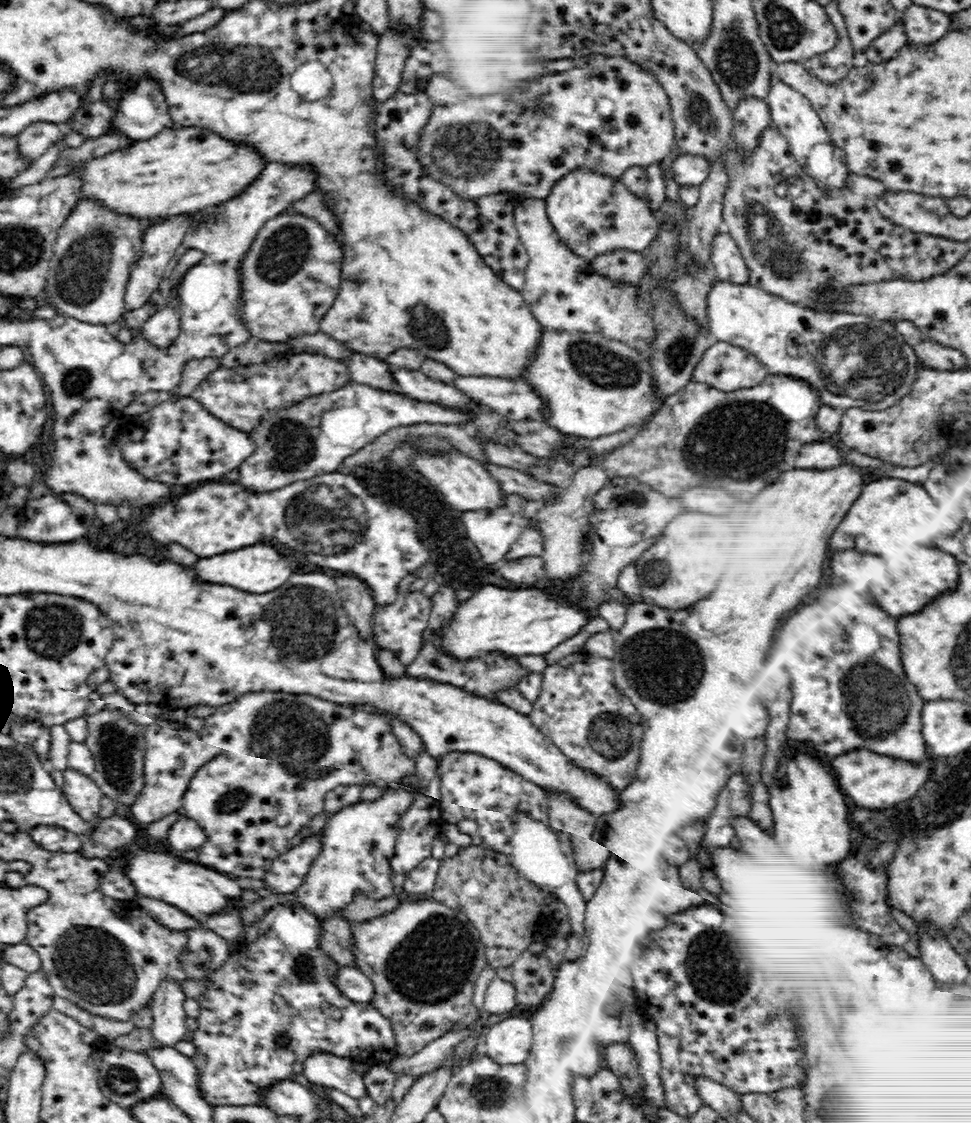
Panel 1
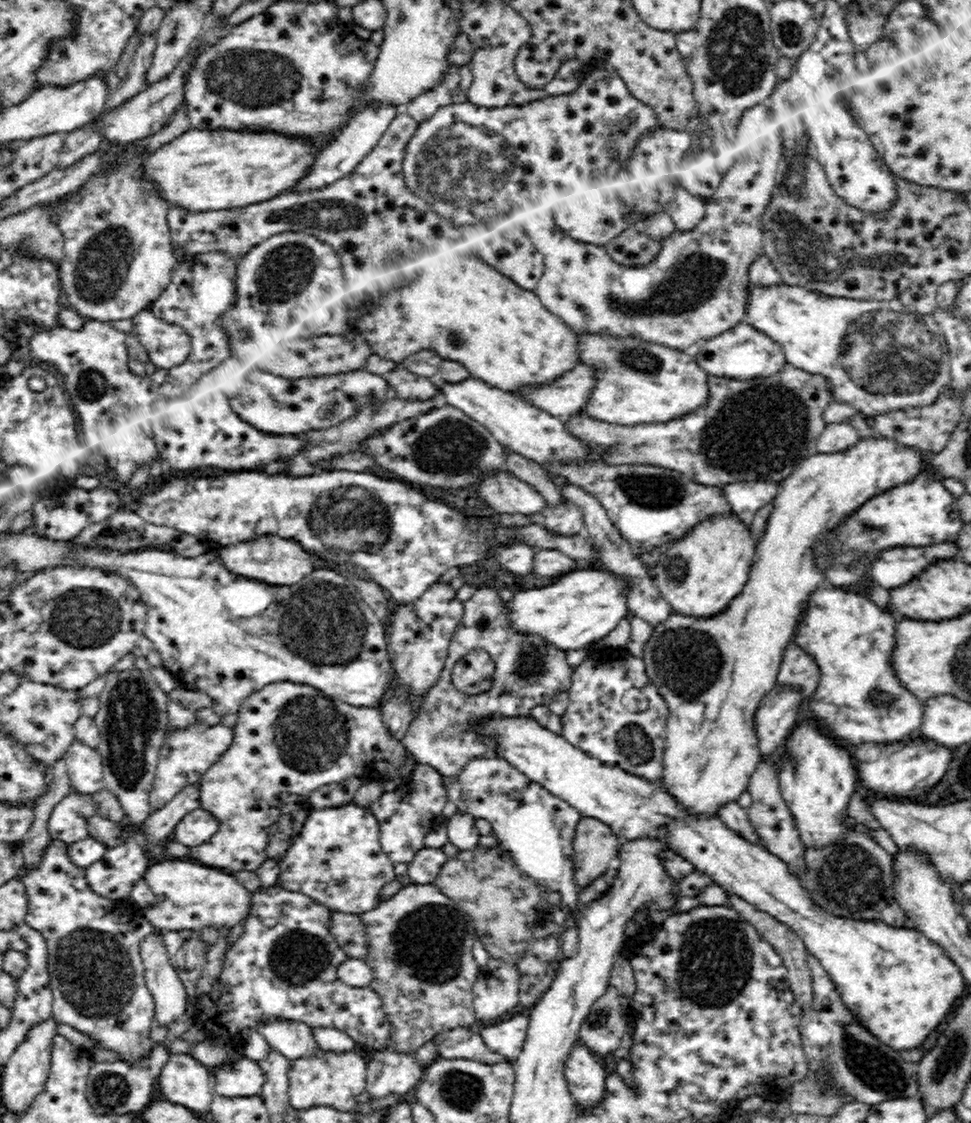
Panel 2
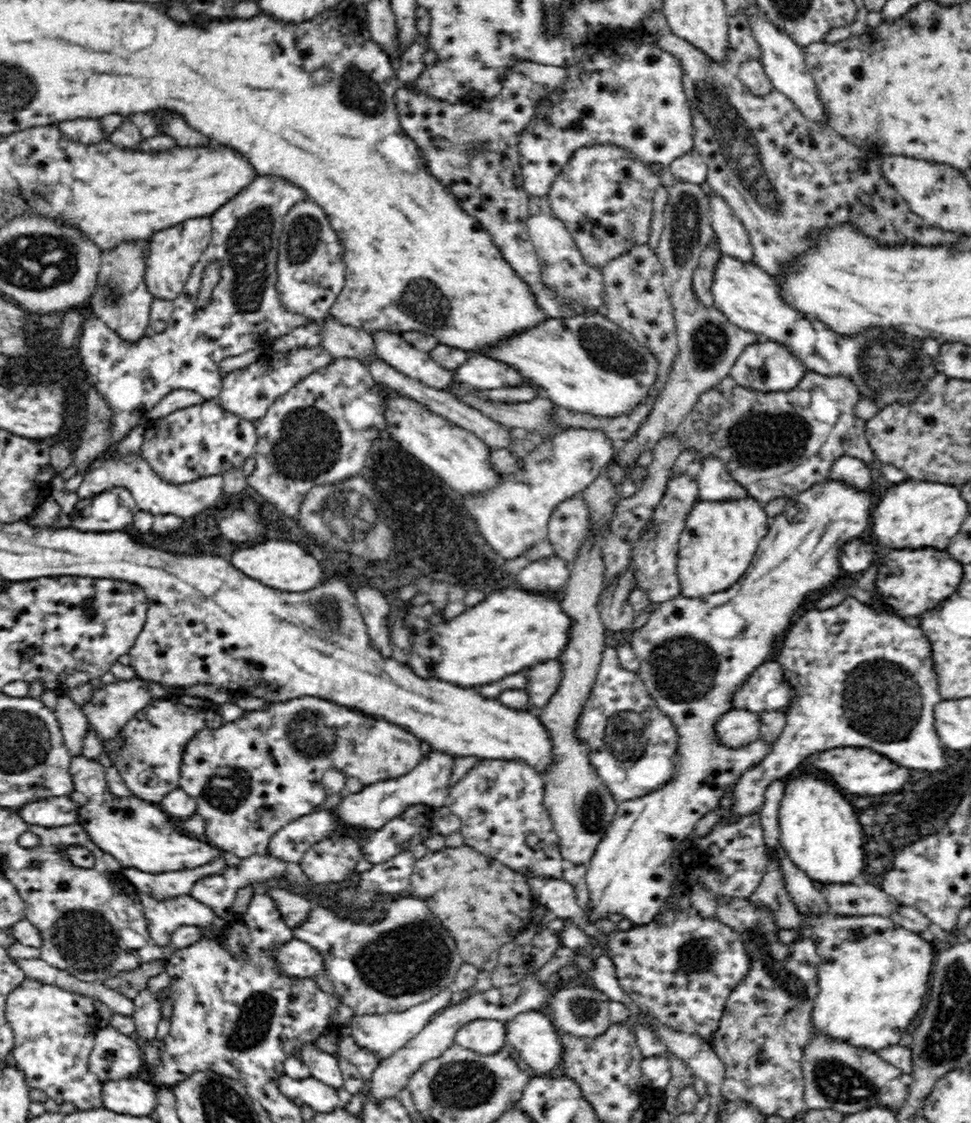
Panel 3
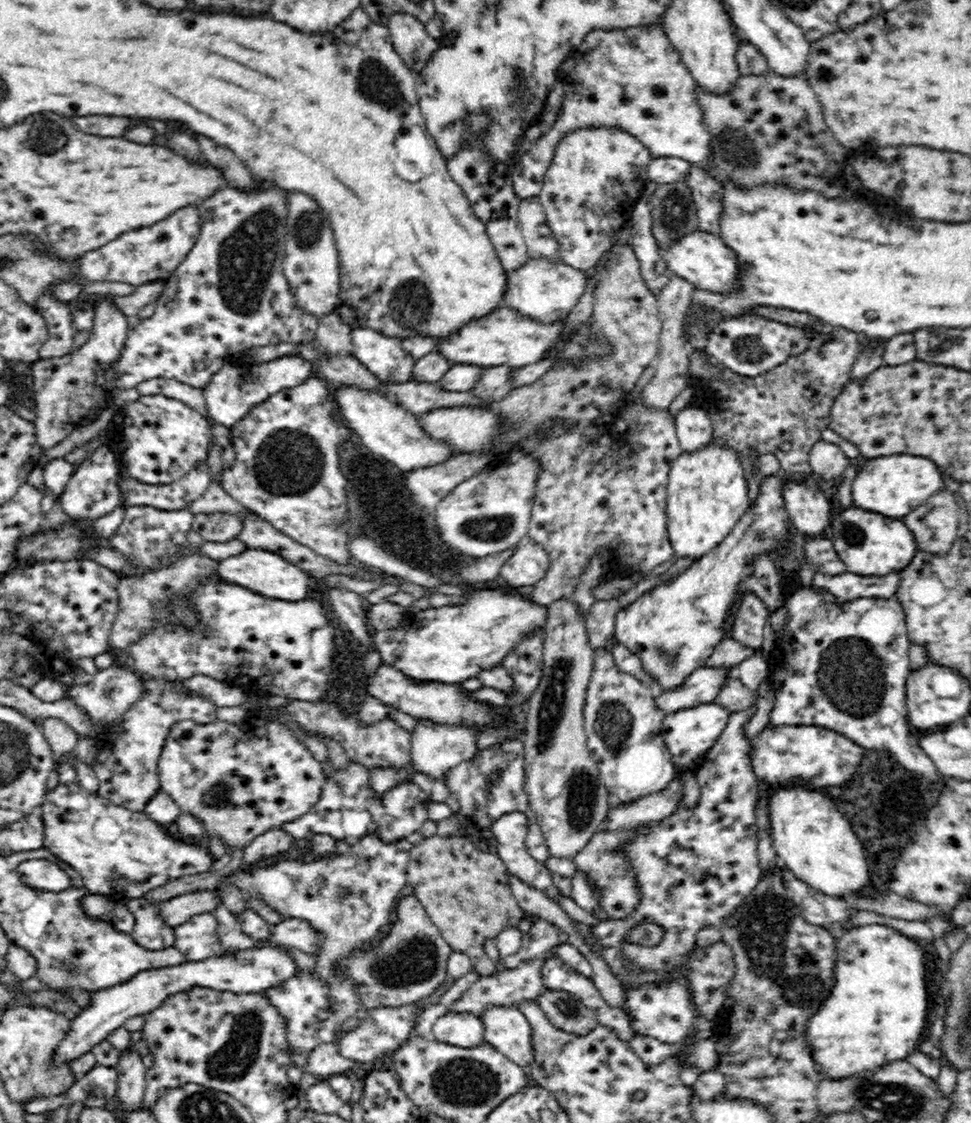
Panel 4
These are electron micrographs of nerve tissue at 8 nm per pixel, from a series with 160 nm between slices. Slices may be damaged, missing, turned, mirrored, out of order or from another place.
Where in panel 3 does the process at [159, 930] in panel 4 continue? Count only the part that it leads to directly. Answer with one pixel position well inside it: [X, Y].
[168, 886]

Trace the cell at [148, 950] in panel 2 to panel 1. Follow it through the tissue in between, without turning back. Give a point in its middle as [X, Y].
[168, 1010]

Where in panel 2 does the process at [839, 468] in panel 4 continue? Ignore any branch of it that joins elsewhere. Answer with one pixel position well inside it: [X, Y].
[835, 438]

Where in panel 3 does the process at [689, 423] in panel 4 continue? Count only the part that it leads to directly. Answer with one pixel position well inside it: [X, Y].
[713, 484]

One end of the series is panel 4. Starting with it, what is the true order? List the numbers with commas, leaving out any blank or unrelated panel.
4, 3, 1, 2

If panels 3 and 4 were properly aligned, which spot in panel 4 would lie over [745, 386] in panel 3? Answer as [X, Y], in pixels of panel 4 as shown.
[726, 362]

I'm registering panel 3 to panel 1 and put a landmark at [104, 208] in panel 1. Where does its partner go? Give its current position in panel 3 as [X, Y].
[133, 219]

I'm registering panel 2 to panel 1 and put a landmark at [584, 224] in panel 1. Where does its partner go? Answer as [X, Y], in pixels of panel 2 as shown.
[597, 219]

